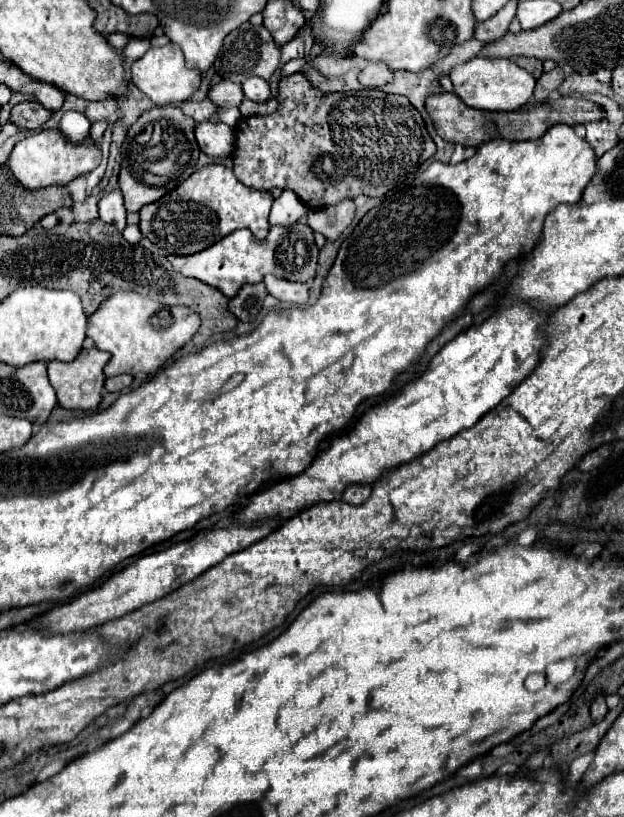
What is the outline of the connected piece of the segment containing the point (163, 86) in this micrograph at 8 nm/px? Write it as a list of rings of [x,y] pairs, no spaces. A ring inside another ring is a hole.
[[[167,44],[161,48],[149,48],[145,56],[131,64],[131,82],[151,98],[155,106],[181,104],[189,100],[201,84],[201,72],[197,68],[187,68],[183,62],[183,52],[177,44]]]

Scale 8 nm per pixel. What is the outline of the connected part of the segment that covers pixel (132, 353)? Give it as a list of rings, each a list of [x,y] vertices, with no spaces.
[[[117,292],[101,302],[95,314],[89,316],[87,336],[93,338],[99,350],[111,354],[111,360],[105,366],[105,376],[135,376],[139,372],[155,374],[183,344],[193,338],[199,326],[201,318],[189,308],[165,306],[137,292]]]

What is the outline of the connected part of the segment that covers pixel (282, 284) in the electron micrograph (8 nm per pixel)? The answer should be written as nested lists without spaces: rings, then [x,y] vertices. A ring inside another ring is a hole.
[[[271,274],[265,276],[265,286],[267,286],[267,292],[281,300],[281,302],[289,302],[289,304],[305,304],[307,298],[309,298],[309,290],[305,284],[299,284],[299,282],[287,282],[287,280],[279,280]]]

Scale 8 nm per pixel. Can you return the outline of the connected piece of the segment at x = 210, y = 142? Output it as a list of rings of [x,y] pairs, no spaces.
[[[201,122],[195,126],[195,138],[203,154],[229,156],[235,148],[235,130],[221,122]]]

